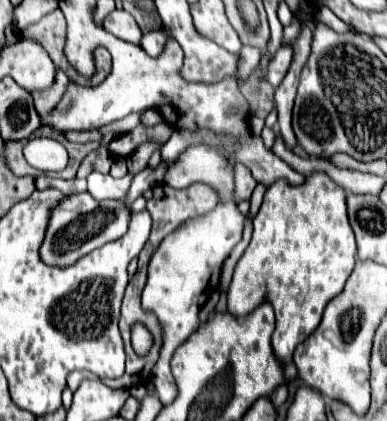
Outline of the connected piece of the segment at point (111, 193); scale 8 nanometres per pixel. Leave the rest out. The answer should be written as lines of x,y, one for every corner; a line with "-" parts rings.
90,173
88,175
88,193
96,201
104,199
124,199
128,195
128,189
132,185
134,173
126,173
122,179
112,179
104,173

